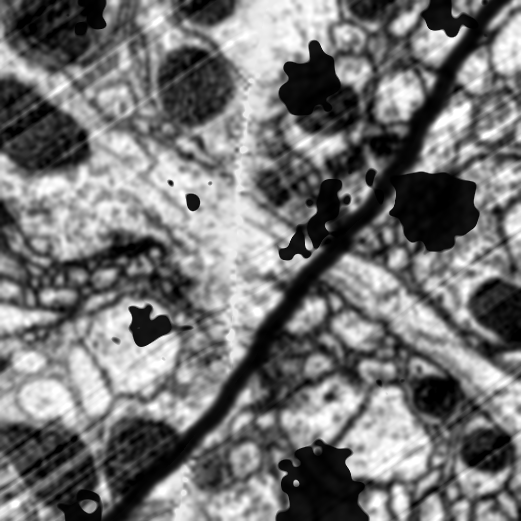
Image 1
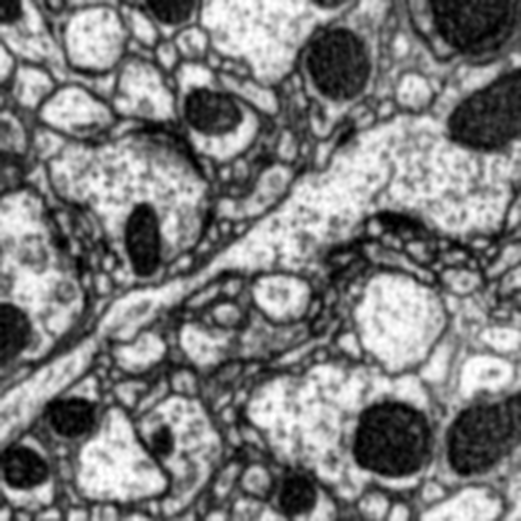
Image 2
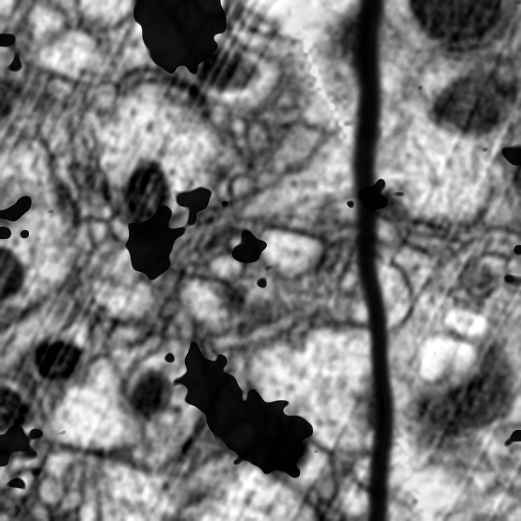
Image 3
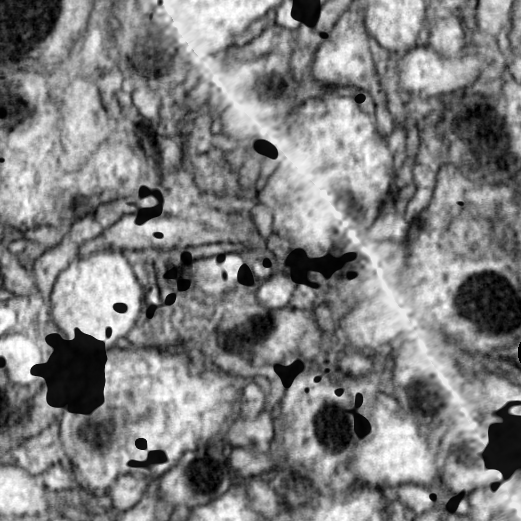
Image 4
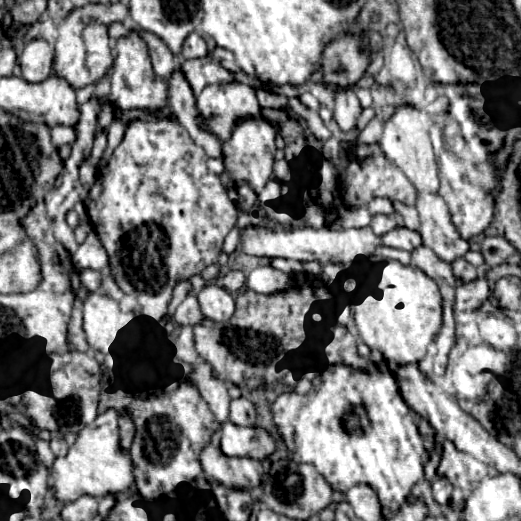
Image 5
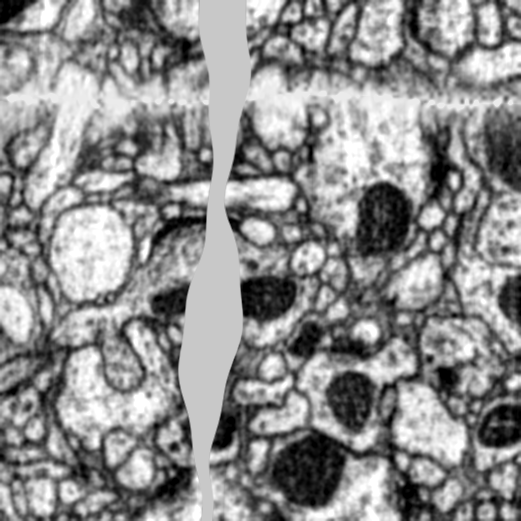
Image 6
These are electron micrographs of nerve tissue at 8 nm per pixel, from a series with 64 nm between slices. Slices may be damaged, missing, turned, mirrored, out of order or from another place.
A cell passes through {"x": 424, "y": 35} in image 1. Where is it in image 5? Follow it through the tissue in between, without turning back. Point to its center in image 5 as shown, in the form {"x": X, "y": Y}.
{"x": 82, "y": 56}

